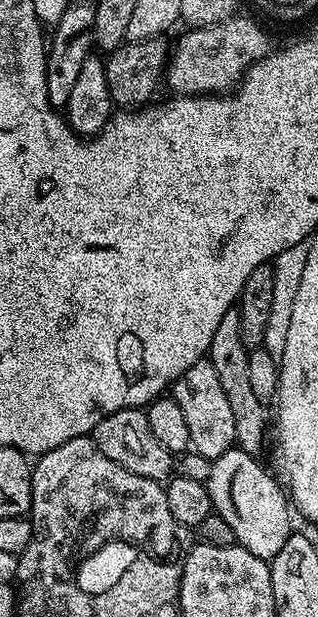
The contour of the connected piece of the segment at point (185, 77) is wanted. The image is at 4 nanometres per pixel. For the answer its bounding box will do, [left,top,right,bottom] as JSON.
[164,16,272,96]

